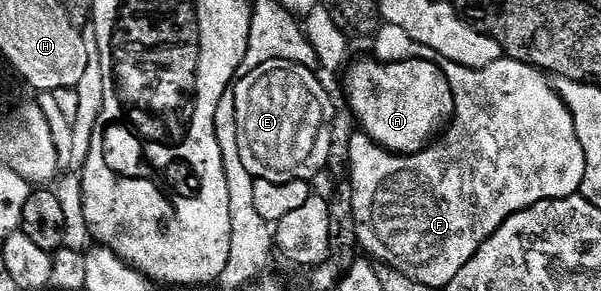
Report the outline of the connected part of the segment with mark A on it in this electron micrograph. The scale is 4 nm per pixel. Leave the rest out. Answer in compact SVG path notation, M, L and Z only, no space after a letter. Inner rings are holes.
M366 56L344 71L345 98L360 129L370 140L394 154L417 154L453 121L453 93L437 62L422 58L379 62Z

